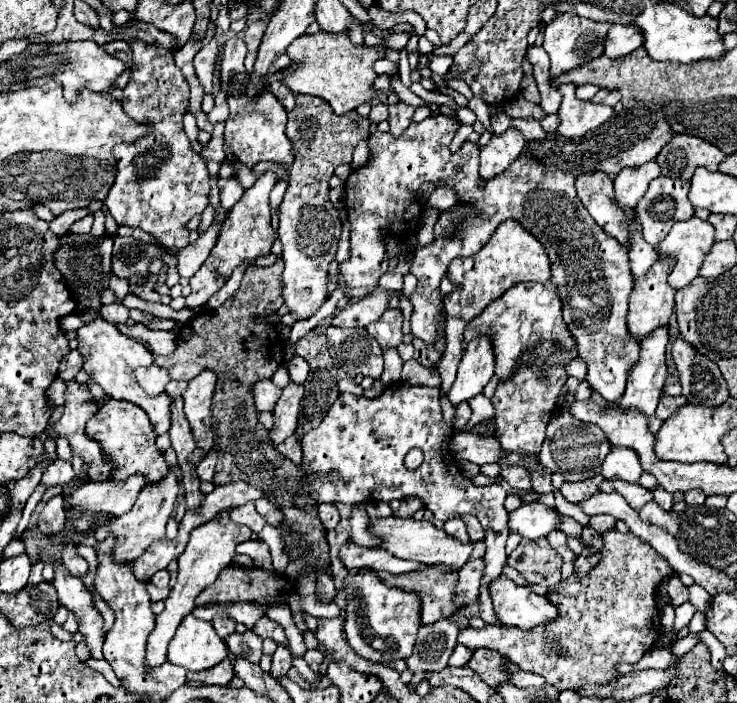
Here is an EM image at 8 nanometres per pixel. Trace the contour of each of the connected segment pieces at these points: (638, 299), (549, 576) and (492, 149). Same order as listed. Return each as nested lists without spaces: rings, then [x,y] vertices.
[[[658,259],[648,269],[644,279],[636,279],[634,281],[634,291],[630,295],[630,311],[628,311],[628,335],[630,335],[630,339],[640,343],[650,333],[654,333],[654,329],[668,325],[668,319],[670,319],[670,315],[674,311],[674,293],[676,293],[676,289],[670,287],[668,281],[666,281],[670,269],[672,269],[672,261],[670,259],[668,261]]]
[[[522,539],[520,545],[508,555],[508,565],[514,567],[526,581],[552,587],[560,583],[562,557],[542,539]]]
[[[514,127],[506,129],[502,135],[492,135],[488,145],[480,151],[480,177],[492,179],[508,169],[520,157],[524,147],[526,141]]]

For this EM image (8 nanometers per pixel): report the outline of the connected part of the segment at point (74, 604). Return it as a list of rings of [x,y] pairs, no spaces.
[[[58,561],[56,565],[56,573],[54,573],[54,587],[58,591],[58,599],[60,603],[72,611],[78,619],[78,633],[82,633],[84,643],[90,649],[90,655],[100,659],[102,657],[102,641],[104,641],[104,619],[100,615],[100,611],[96,609],[96,601],[94,595],[86,589],[86,585],[68,575],[68,571],[64,569],[62,561]]]

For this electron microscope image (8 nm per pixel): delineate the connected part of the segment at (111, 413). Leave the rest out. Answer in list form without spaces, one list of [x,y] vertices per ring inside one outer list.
[[[108,399],[108,403],[104,403],[98,413],[88,421],[88,437],[96,439],[102,443],[104,451],[108,451],[108,455],[112,455],[112,459],[116,459],[116,463],[120,463],[120,471],[116,471],[116,479],[126,479],[132,473],[144,473],[148,483],[160,481],[166,473],[168,473],[168,465],[160,453],[160,449],[156,447],[156,431],[146,415],[144,409],[136,407],[134,403],[126,403],[126,401],[116,401],[116,399]]]

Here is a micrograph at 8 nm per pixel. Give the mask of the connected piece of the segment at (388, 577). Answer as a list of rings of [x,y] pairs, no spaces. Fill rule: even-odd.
[[[426,569],[420,573],[406,573],[406,575],[392,575],[392,573],[378,573],[380,579],[388,585],[398,585],[402,589],[418,591],[422,601],[422,623],[436,623],[440,619],[448,619],[458,613],[462,607],[454,603],[454,589],[458,585],[458,577],[454,573],[440,573],[436,569]]]

